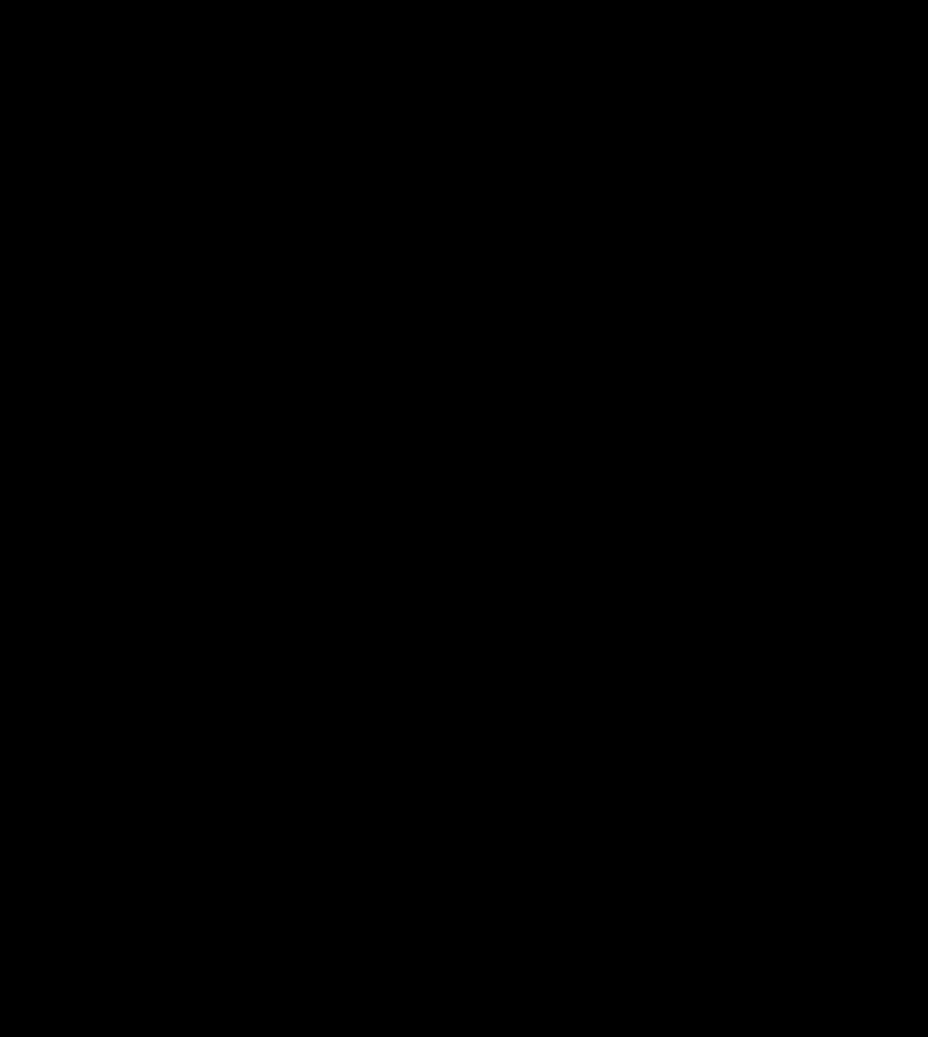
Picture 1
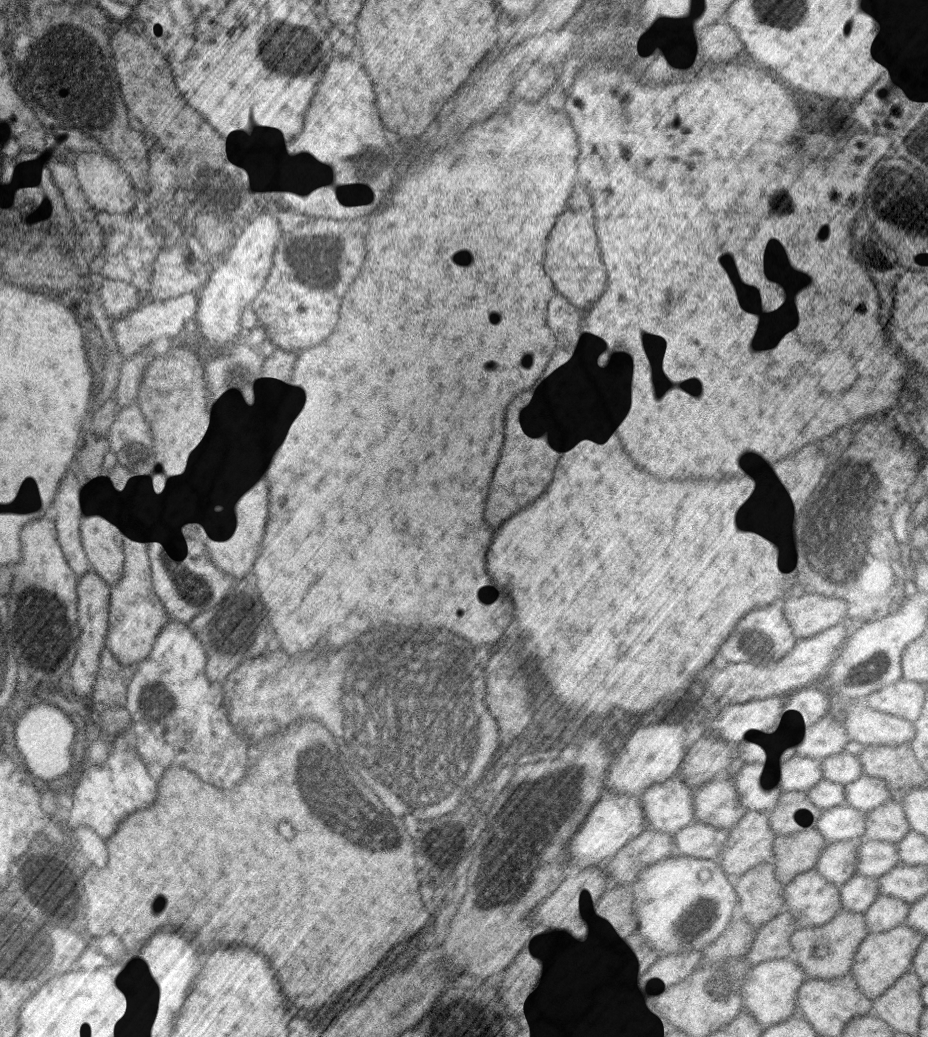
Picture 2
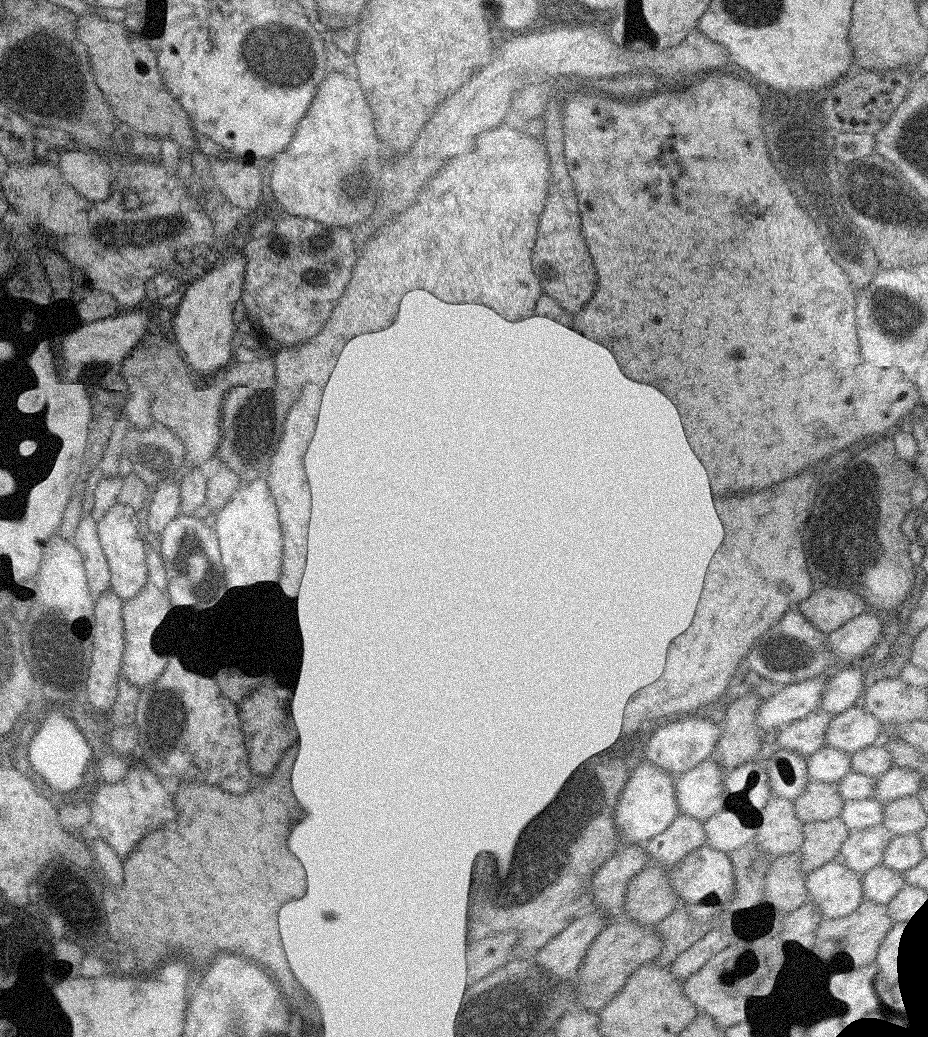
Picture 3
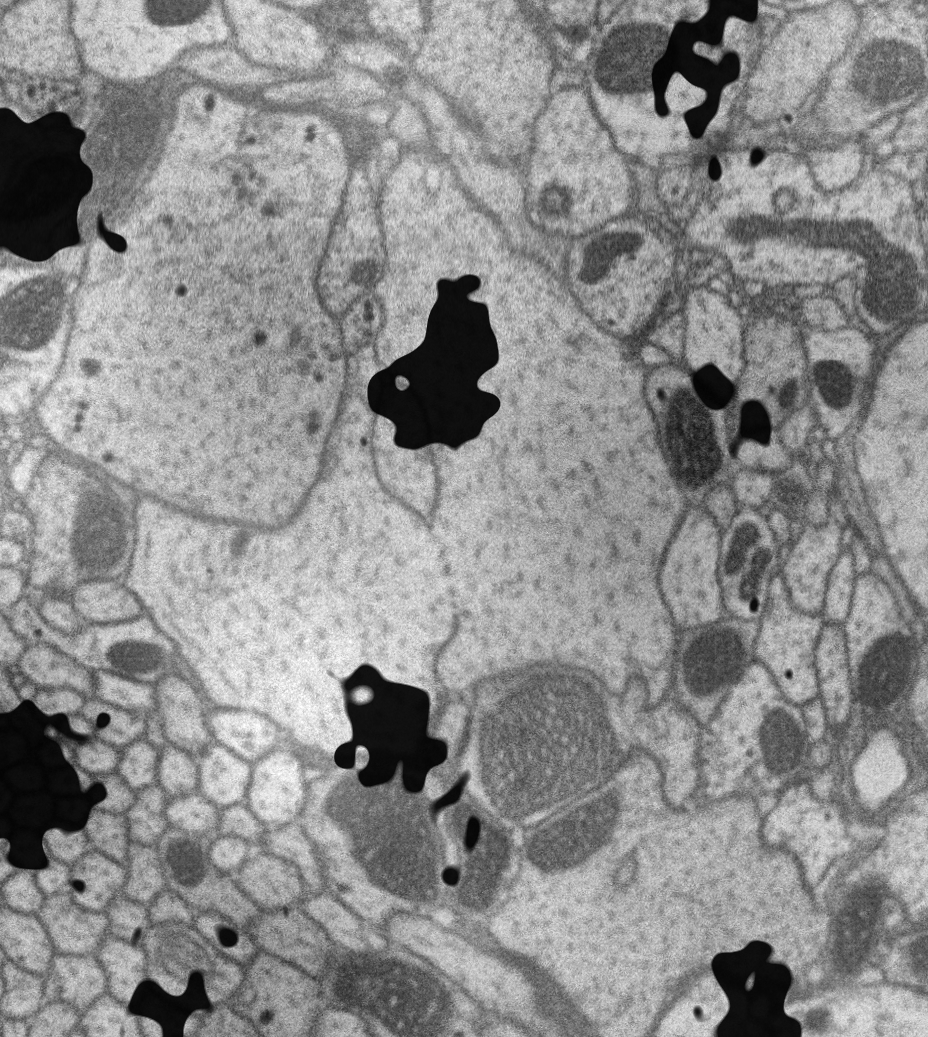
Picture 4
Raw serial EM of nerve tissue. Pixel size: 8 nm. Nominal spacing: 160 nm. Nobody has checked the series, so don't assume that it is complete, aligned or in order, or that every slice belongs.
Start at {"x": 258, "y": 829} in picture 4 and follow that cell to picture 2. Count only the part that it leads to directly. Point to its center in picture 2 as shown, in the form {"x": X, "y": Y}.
{"x": 651, "y": 846}

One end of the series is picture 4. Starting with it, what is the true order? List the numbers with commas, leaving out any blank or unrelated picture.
4, 3, 2

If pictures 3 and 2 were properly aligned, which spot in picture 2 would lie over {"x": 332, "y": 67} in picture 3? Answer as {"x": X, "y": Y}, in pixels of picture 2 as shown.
{"x": 345, "y": 67}

